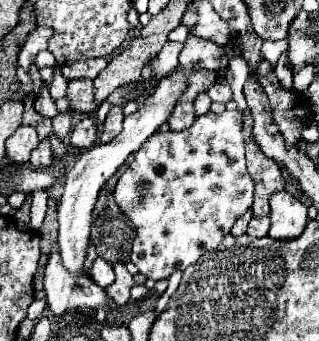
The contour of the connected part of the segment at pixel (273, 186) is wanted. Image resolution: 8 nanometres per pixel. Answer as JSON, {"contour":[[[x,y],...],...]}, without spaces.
{"contour":[[[248,112],[244,114],[243,133],[245,133],[245,157],[249,175],[255,183],[255,203],[251,207],[253,217],[269,215],[269,197],[285,189],[285,179],[275,161],[265,157],[253,141],[253,120]]]}

